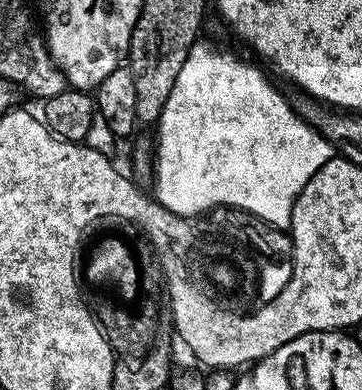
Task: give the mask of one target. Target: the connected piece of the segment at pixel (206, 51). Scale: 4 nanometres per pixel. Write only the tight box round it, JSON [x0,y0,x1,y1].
[153,41,336,228]

